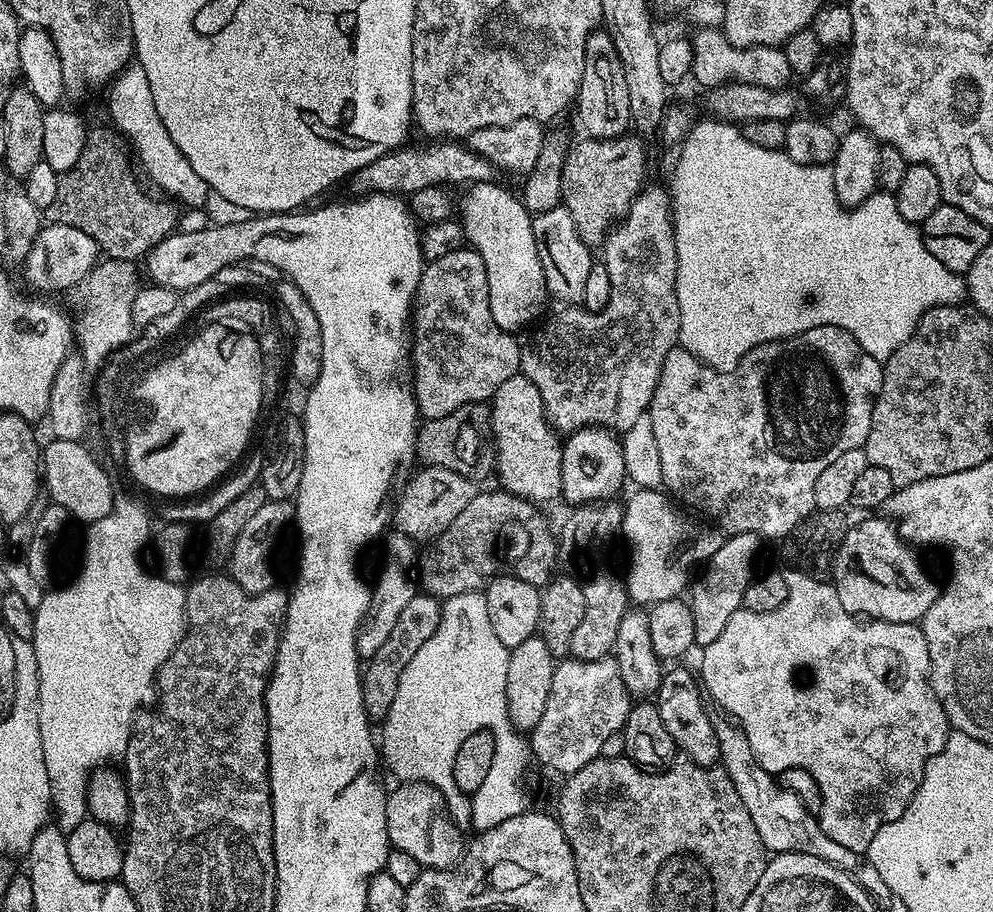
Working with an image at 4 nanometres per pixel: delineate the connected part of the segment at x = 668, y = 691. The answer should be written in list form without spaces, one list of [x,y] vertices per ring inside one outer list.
[[[672,668],[663,673],[660,688],[654,695],[656,709],[662,714],[662,722],[666,722],[666,730],[670,730],[670,738],[674,738],[677,749],[684,752],[689,761],[703,768],[715,768],[721,763],[718,736],[715,733],[713,717],[708,717],[704,709],[705,693],[698,683],[684,668]]]

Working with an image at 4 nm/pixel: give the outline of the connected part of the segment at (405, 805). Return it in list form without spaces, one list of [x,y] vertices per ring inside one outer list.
[[[421,780],[411,782],[400,782],[397,788],[387,793],[386,808],[384,809],[384,831],[389,845],[397,852],[410,854],[420,863],[421,869],[450,868],[460,863],[466,851],[465,833],[457,828],[455,822],[448,813],[447,802],[439,788],[433,784],[423,784]]]

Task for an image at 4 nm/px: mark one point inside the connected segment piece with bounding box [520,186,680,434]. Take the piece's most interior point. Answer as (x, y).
(601, 368)

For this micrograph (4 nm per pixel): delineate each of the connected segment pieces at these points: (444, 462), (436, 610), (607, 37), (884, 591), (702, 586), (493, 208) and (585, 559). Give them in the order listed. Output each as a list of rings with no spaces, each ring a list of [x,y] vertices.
[[[486,402],[468,403],[459,407],[449,415],[438,419],[427,419],[417,431],[414,445],[415,455],[418,454],[423,465],[433,468],[450,469],[462,474],[473,484],[486,481],[493,475],[494,468],[491,463],[482,464],[480,458],[480,432],[479,422],[487,423],[491,419],[491,405]]]
[[[417,594],[414,598],[410,598],[410,603],[403,608],[397,624],[394,625],[394,630],[390,630],[386,642],[382,642],[378,654],[374,654],[371,660],[367,661],[362,672],[364,708],[373,721],[375,719],[376,722],[383,721],[384,717],[388,715],[390,706],[394,702],[394,694],[398,694],[398,682],[402,678],[406,666],[410,666],[410,658],[414,658],[414,654],[418,654],[418,650],[422,650],[422,646],[426,646],[426,642],[434,634],[434,630],[438,630],[441,611],[441,601],[435,596]]]
[[[606,30],[593,31],[588,37],[584,73],[576,92],[574,108],[580,111],[580,120],[588,131],[585,133],[593,140],[614,140],[625,135],[633,123],[630,94],[626,91],[626,70],[618,58],[612,36]]]
[[[883,519],[864,520],[845,531],[844,540],[832,560],[830,583],[838,594],[838,602],[842,602],[842,606],[852,616],[885,620],[891,624],[915,624],[923,621],[930,606],[934,606],[938,595],[938,580],[936,584],[935,578],[924,569],[923,562],[916,557],[917,549],[900,535],[897,525],[891,519]]]
[[[754,532],[735,533],[734,539],[725,539],[716,557],[707,561],[705,568],[708,569],[697,580],[695,577],[690,588],[690,593],[692,592],[690,605],[696,627],[694,630],[695,643],[701,649],[710,646],[710,642],[714,642],[714,638],[718,638],[718,634],[722,634],[722,630],[726,630],[726,622],[730,622],[730,618],[734,618],[736,611],[742,607],[746,586],[750,586],[750,582],[754,578],[752,560],[759,558],[760,544],[762,544],[761,537]]]
[[[497,182],[473,184],[467,189],[464,201],[459,201],[458,216],[464,226],[464,234],[469,245],[476,247],[475,255],[486,266],[488,293],[490,294],[490,314],[503,332],[519,333],[519,328],[527,326],[531,320],[541,319],[540,311],[544,303],[550,300],[546,286],[546,274],[542,270],[542,258],[538,258],[538,246],[532,229],[533,213],[526,210],[523,199],[512,192],[507,192]]]
[[[609,498],[586,503],[575,511],[568,520],[568,532],[576,539],[576,564],[580,567],[579,581],[582,595],[586,598],[586,614],[582,614],[582,623],[574,630],[574,638],[570,638],[568,651],[577,660],[596,660],[607,657],[613,651],[618,626],[630,609],[625,581],[621,577],[619,580],[608,569],[608,543],[621,535],[624,504],[616,498]]]

